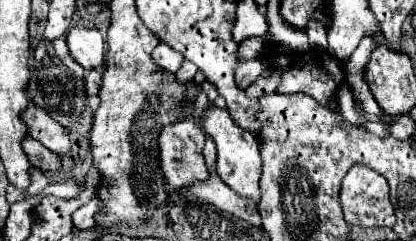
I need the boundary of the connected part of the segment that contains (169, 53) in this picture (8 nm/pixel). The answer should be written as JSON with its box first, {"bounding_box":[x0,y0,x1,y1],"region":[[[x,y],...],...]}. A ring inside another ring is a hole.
{"bounding_box":[152,43,184,75],"region":[[[160,43],[160,45],[152,51],[152,59],[154,59],[154,63],[156,63],[160,69],[164,69],[164,71],[168,71],[168,73],[172,73],[172,75],[180,69],[180,65],[182,65],[182,61],[184,61],[184,57],[182,57],[180,53],[176,53],[172,47],[168,47],[168,45],[164,45],[164,43]]]}

